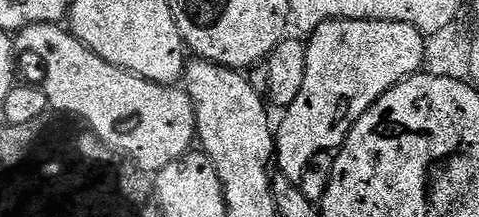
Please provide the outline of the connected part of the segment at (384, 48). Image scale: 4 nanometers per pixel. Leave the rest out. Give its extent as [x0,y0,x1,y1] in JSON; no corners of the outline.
[274,20,425,182]

